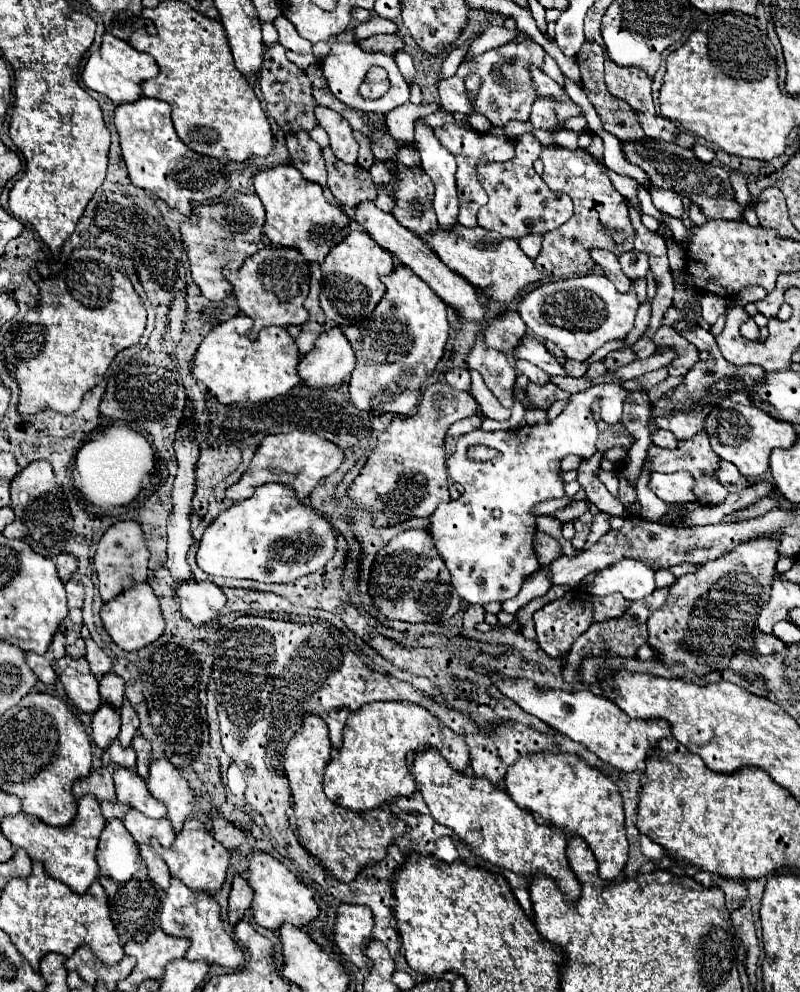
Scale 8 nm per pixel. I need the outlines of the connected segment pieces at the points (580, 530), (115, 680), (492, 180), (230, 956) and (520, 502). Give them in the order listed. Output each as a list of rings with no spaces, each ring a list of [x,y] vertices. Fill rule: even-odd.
[[[586,512],[582,514],[578,520],[574,520],[574,528],[576,528],[576,536],[572,540],[572,546],[576,550],[584,550],[584,544],[586,544],[586,538],[590,534],[590,526],[592,526],[592,514]]]
[[[104,674],[100,678],[100,698],[118,712],[124,700],[124,680],[116,674]]]
[[[526,132],[516,138],[516,156],[508,162],[480,162],[476,174],[482,188],[488,194],[488,204],[478,212],[478,222],[486,230],[496,230],[506,238],[522,238],[532,232],[546,234],[566,220],[572,218],[572,198],[568,194],[554,192],[546,186],[542,176],[534,172],[534,160],[540,156],[540,142],[532,132]]]
[[[172,878],[170,888],[166,892],[166,900],[160,914],[160,926],[168,936],[188,938],[192,942],[192,946],[186,952],[188,960],[204,960],[208,964],[220,964],[228,968],[240,968],[244,964],[242,948],[224,930],[218,902],[210,894],[190,890],[178,878]]]
[[[622,380],[594,384],[584,392],[572,394],[568,406],[562,410],[562,414],[554,422],[546,422],[540,426],[524,426],[518,430],[496,430],[496,432],[474,430],[460,436],[456,444],[456,452],[448,458],[446,464],[448,464],[448,474],[452,476],[452,480],[462,484],[464,494],[458,500],[442,502],[436,508],[436,512],[430,516],[428,530],[430,530],[430,536],[436,540],[436,550],[440,558],[444,560],[446,568],[450,570],[452,584],[456,586],[456,592],[462,600],[466,600],[468,604],[506,602],[508,598],[514,598],[520,592],[522,580],[540,568],[538,556],[534,554],[534,548],[532,548],[532,540],[536,534],[536,516],[532,514],[532,508],[554,496],[564,496],[564,482],[558,478],[560,460],[564,456],[576,454],[582,458],[590,458],[596,452],[596,420],[592,416],[590,404],[602,396],[602,410],[622,410],[628,394],[630,390],[624,388]],[[472,444],[484,444],[488,448],[496,448],[498,456],[488,462],[472,462],[468,460],[468,454],[466,454]],[[492,508],[500,508],[502,516],[492,518]]]

